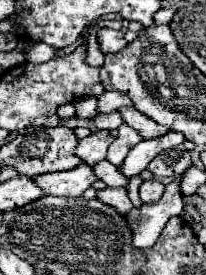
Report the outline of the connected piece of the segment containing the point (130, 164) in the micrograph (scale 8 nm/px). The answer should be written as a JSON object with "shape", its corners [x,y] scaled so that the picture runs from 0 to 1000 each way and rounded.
{"shape":[[[825,476],[825,484],[786,491],[786,498],[757,498],[757,505],[699,505],[699,513],[680,513],[660,535],[631,542],[631,556],[621,556],[621,571],[602,578],[583,622],[592,622],[621,651],[650,644],[650,636],[680,636],[680,629],[718,607],[718,593],[728,593],[777,549],[796,549],[796,542],[816,542],[816,535],[854,535],[854,527],[874,527],[874,520],[893,520],[893,491],[845,484],[845,476]]]}

